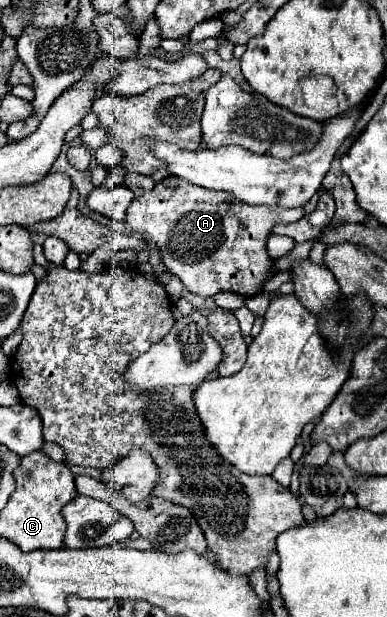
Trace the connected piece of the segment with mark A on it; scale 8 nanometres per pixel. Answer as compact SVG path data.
M167 177L155 185L153 191L135 199L127 211L127 229L141 235L147 243L161 249L165 267L181 279L181 283L201 297L213 297L219 291L231 291L243 297L251 297L263 291L265 283L277 273L275 259L267 253L267 239L273 235L273 227L279 223L293 223L303 217L303 209L285 207L249 207L237 201L229 201L229 193L213 191L189 183L181 177Z

